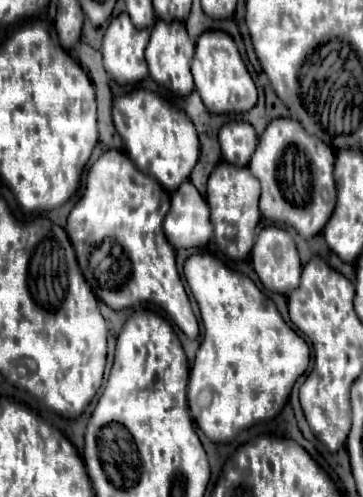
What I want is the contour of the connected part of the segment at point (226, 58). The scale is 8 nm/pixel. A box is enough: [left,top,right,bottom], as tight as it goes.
[192,32,256,114]

